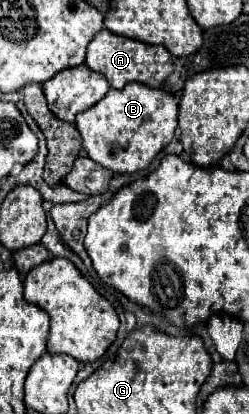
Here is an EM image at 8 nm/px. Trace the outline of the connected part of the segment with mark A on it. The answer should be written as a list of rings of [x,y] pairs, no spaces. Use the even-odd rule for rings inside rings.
[[[106,28],[98,32],[94,40],[88,44],[86,66],[96,72],[102,72],[112,88],[124,88],[128,82],[142,82],[150,88],[160,88],[164,80],[174,72],[172,54],[164,46],[150,46],[138,40],[130,40],[130,38],[112,34]]]

